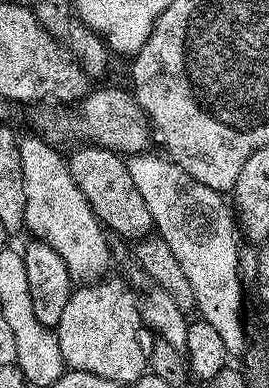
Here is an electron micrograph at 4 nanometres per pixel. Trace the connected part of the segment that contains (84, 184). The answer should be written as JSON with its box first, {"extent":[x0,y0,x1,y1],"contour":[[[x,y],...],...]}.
{"extent":[68,144,155,242],"contour":[[[82,144],[71,152],[74,153],[69,153],[68,163],[72,178],[76,186],[80,186],[84,198],[88,198],[96,218],[103,226],[113,235],[115,232],[118,236],[128,236],[132,242],[155,231],[152,210],[148,210],[148,202],[144,202],[143,195],[136,188],[136,182],[132,182],[126,160],[119,153],[98,148],[95,144]]]}

